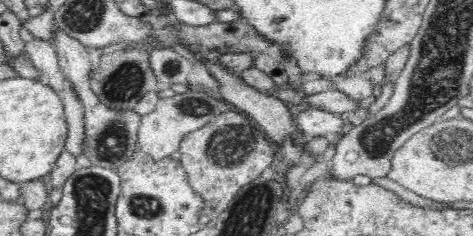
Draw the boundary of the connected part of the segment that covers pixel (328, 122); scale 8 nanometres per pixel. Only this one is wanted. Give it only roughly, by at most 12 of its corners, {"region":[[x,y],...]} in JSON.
{"region":[[308,103],[296,116],[305,136],[333,136],[343,127],[336,112]]}

